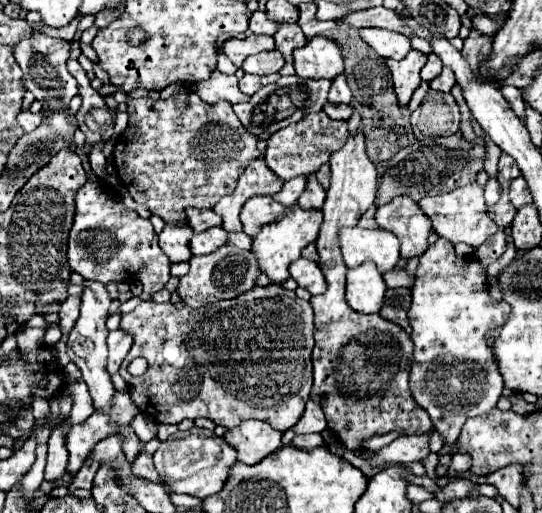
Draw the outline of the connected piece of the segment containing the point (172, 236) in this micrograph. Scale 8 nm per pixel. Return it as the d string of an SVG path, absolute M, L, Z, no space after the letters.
M170 222L164 226L164 230L158 234L160 248L172 262L182 262L190 260L192 252L188 248L190 238L194 236L190 226L176 226L176 222Z

